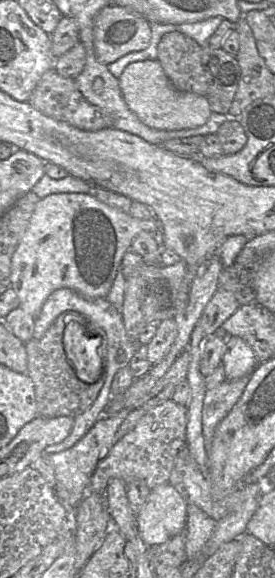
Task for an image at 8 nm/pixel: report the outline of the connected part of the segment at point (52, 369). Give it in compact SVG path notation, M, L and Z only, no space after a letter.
M65 313L59 315L50 327L47 329L41 339L31 339L25 343L27 352L27 374L32 379L35 386L35 396L37 403L38 415L44 417L58 417L58 416L71 416L75 417L82 414L87 410L97 399L102 387L104 386L107 376L107 348L103 350L101 345L98 348L98 354L102 361L102 375L95 383L85 383L81 381L75 374L73 367L67 360L66 353L63 346L63 333L65 329Z

